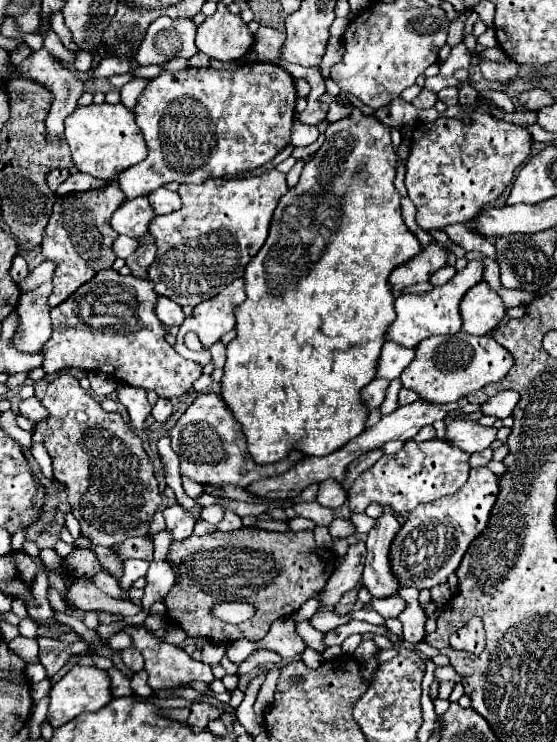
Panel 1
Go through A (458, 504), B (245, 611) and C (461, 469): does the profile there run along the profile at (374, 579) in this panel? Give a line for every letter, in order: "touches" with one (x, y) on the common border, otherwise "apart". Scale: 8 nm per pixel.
A: touches (389, 559)
B: apart
C: touches (389, 507)

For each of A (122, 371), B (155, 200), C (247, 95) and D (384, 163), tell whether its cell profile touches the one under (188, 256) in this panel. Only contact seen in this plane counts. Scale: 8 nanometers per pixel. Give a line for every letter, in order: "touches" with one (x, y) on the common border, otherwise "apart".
A: touches (153, 287)
B: touches (177, 209)
C: touches (206, 180)
D: touches (267, 233)

